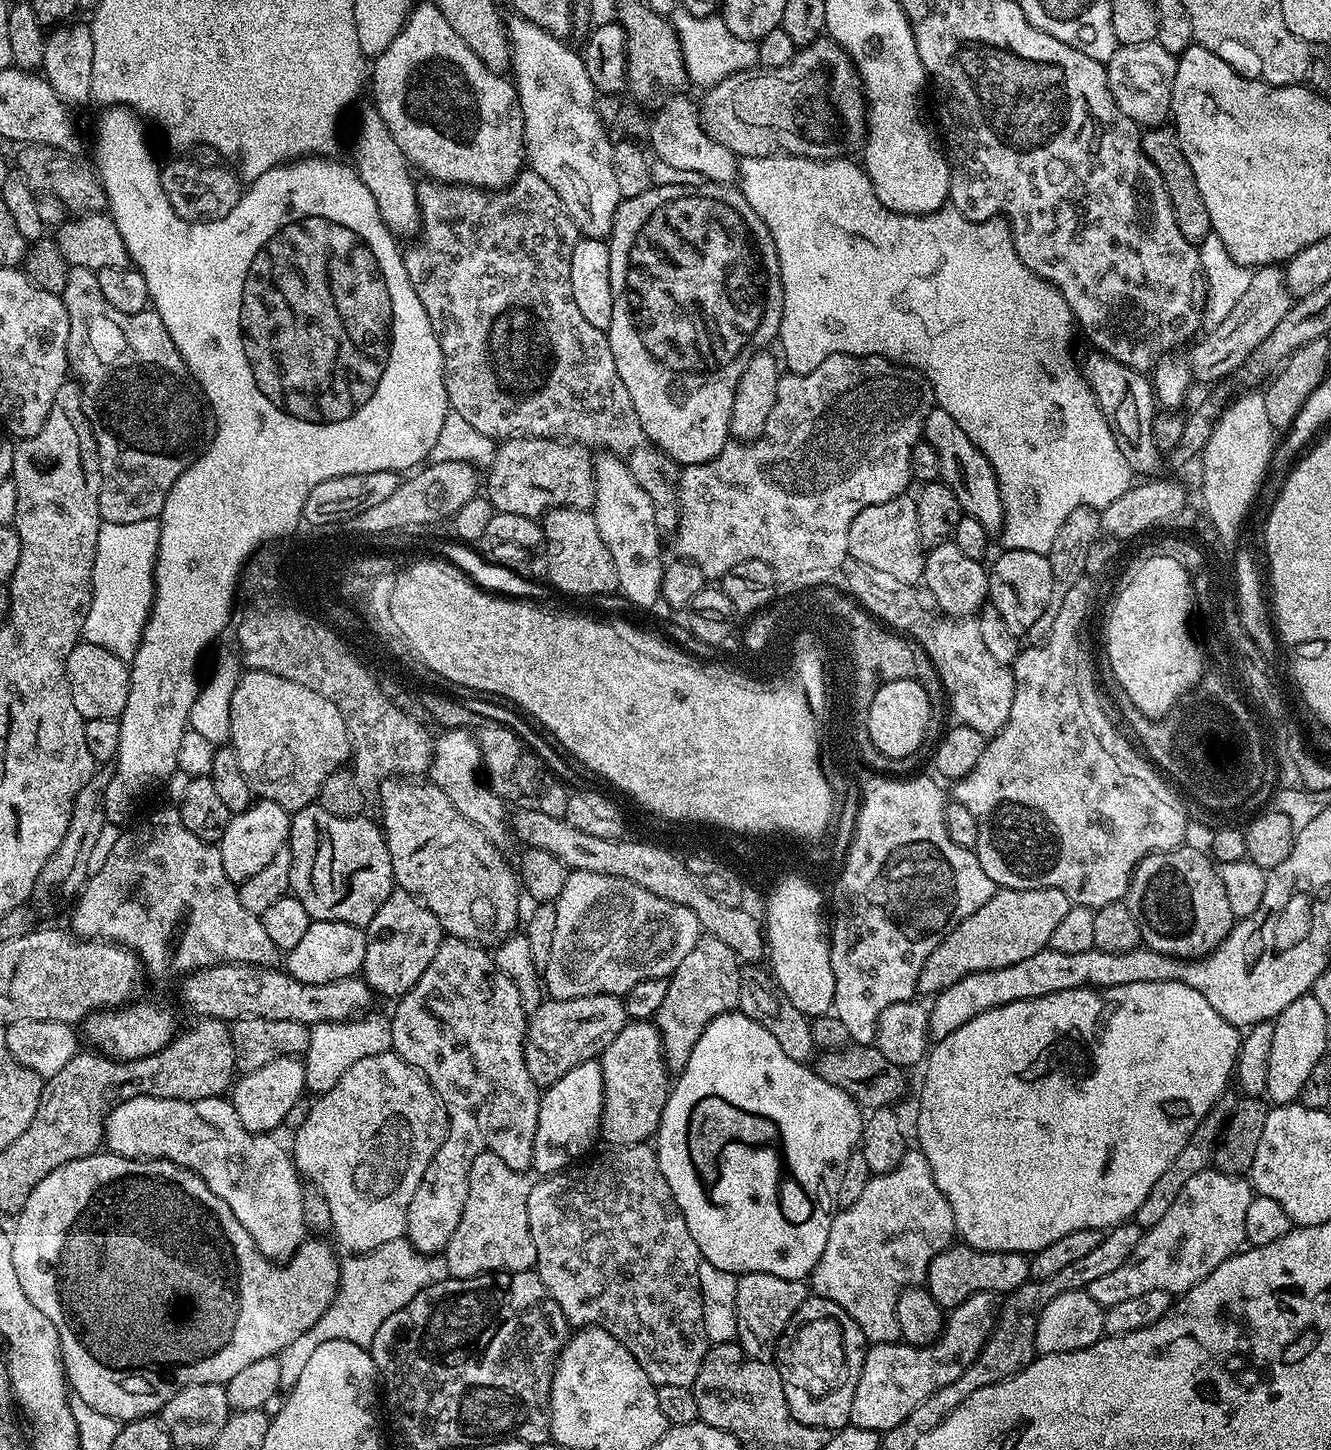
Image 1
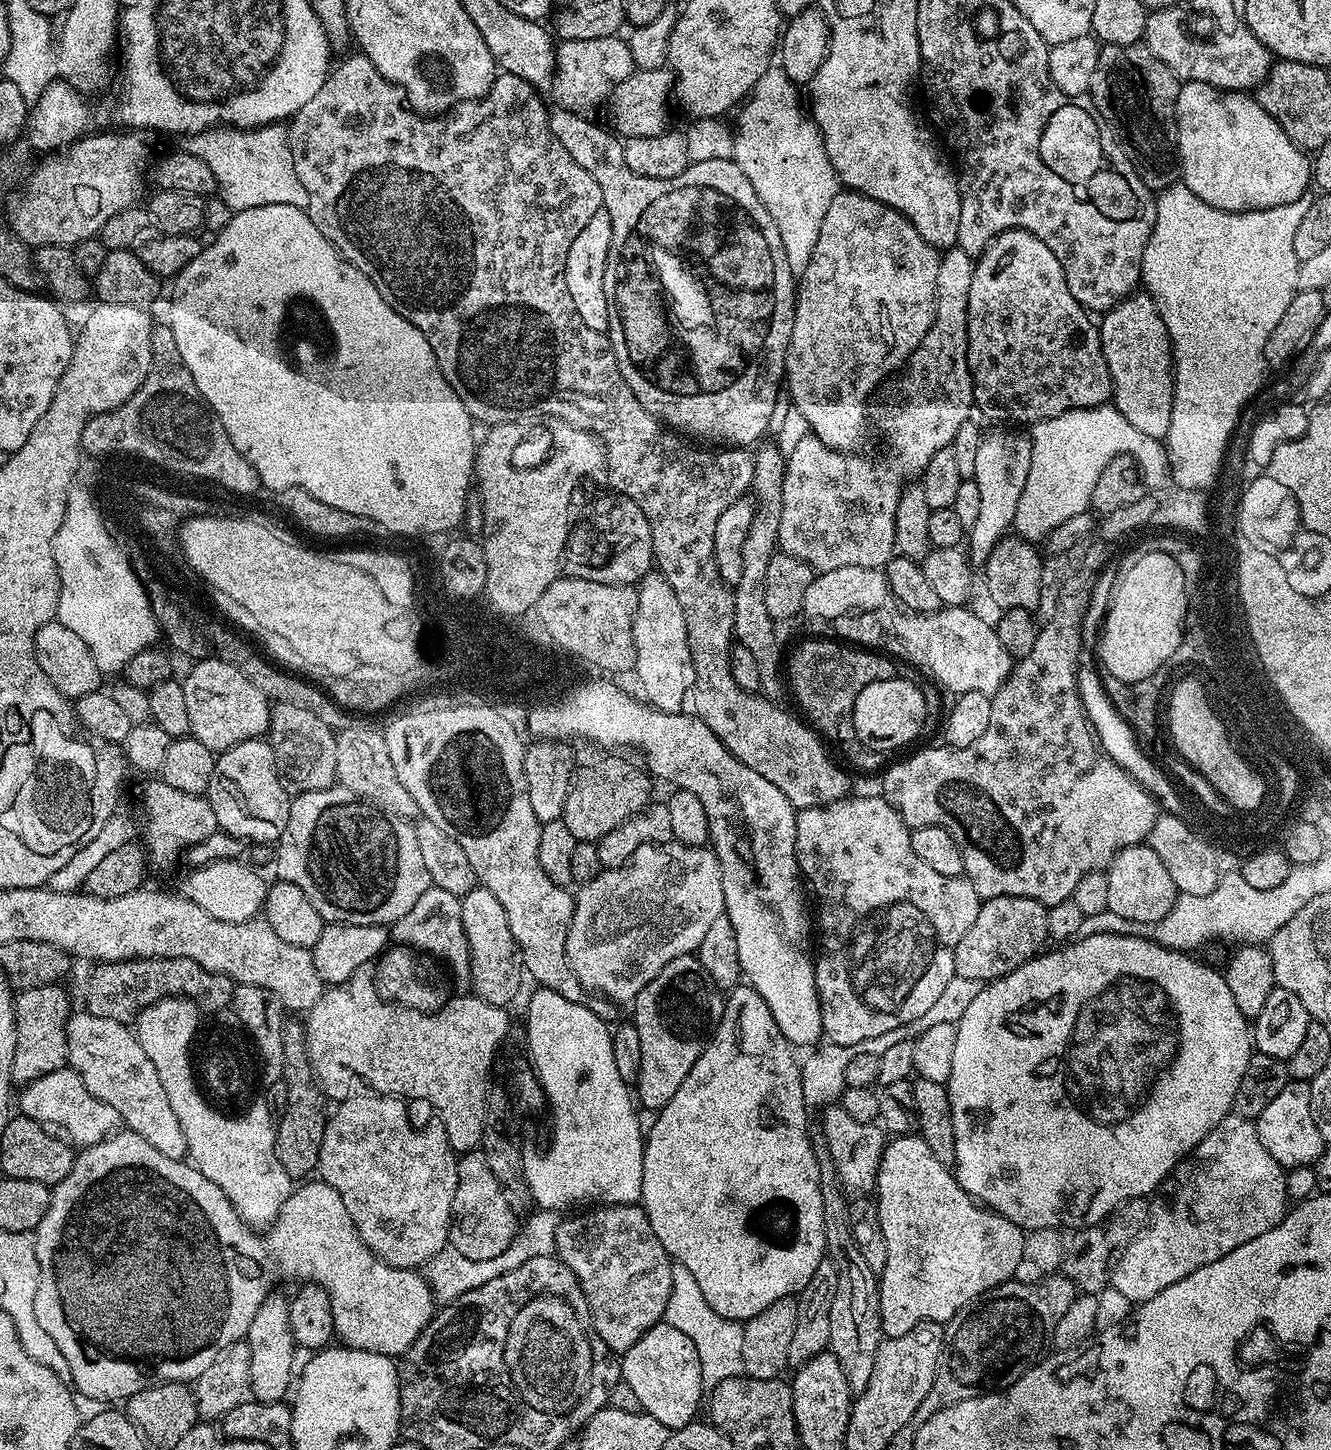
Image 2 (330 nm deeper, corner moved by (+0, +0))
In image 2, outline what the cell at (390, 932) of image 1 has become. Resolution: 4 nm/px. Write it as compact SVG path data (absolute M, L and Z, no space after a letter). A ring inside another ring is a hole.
M430 887L414 907L391 925L390 936L397 945L415 950L425 956L441 960L452 971L458 983L467 985L470 980L470 946L466 942L466 930L462 926L461 897L450 890Z

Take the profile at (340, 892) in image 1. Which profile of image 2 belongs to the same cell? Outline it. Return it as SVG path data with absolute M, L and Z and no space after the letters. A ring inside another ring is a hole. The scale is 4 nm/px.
M343 786L293 795L288 805L286 830L282 830L275 848L275 875L298 886L328 924L391 926L432 887L432 879L422 862L415 827L407 819L393 818L383 808L361 800L355 792Z

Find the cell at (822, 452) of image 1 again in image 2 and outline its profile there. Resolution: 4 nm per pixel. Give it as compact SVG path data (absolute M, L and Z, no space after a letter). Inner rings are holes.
M955 246L947 249L938 266L934 322L908 360L906 370L887 385L884 436L888 439L888 456L867 460L860 456L864 454L827 448L811 434L803 436L798 446L787 453L779 551L789 552L817 573L838 570L838 566L883 569L892 559L896 507L908 482L904 480L920 477L930 458L951 445L958 426L974 412L972 375L968 369L970 278L974 278L973 257Z

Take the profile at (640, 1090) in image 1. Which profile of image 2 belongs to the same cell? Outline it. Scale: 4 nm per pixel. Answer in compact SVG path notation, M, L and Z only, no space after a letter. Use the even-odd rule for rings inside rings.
M696 954L666 962L666 966L642 986L631 1005L630 1016L638 1030L638 1042L642 1042L640 1069L634 1081L634 1096L640 1108L659 1110L674 1098L678 1086L686 1082L686 1074L690 1074L705 1044L716 1032L725 999L725 993L713 984Z

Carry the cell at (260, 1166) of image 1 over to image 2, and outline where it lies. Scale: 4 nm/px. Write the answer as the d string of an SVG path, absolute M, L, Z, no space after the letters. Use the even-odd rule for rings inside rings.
M71 1066L59 1068L34 1082L23 1085L19 1089L18 1100L19 1096L19 1115L29 1116L31 1120L38 1120L41 1124L51 1126L53 1129L61 1128L61 1130L56 1130L63 1133L73 1145L81 1149L102 1142L117 1131L122 1124L118 1110L114 1110L114 1106L91 1096L82 1078Z

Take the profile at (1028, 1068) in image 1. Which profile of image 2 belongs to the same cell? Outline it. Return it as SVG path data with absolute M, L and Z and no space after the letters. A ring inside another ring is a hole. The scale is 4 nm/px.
M1094 934L1053 948L1056 948L1053 952L1037 954L1014 971L988 982L974 998L955 1024L954 1062L950 1065L950 1078L946 1085L950 1114L954 1118L956 1181L973 1200L1025 1230L1079 1230L1097 1224L1128 1200L1151 1197L1176 1165L1196 1149L1198 1142L1202 1142L1202 1138L1206 1138L1224 1116L1233 1111L1238 1082L1242 1082L1242 1074L1246 1074L1246 1066L1254 1054L1249 1017L1244 1016L1234 1003L1234 994L1230 994L1230 986L1226 986L1223 971L1215 972L1210 965L1195 960L1195 955L1175 952L1146 938L1118 934Z

